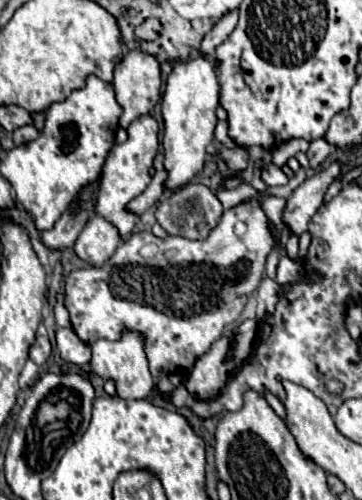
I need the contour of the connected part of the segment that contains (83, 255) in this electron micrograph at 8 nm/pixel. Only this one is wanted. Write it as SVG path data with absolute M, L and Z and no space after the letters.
M93 214L75 242L75 254L93 268L101 268L113 256L121 238L113 224Z

